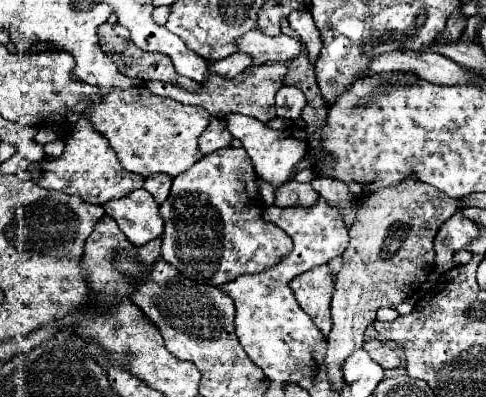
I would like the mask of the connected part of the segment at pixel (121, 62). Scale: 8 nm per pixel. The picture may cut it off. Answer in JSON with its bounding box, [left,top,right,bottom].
[97,22,203,92]

